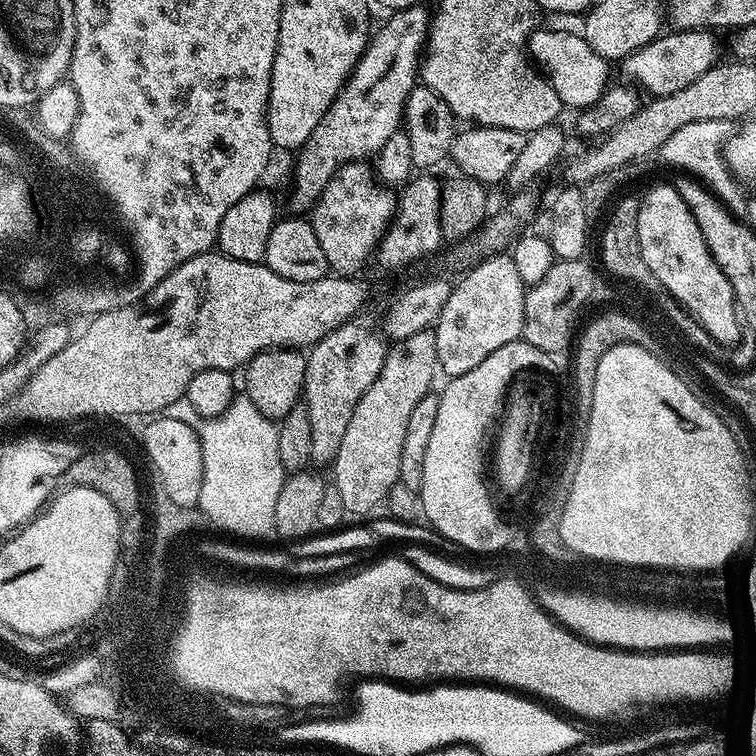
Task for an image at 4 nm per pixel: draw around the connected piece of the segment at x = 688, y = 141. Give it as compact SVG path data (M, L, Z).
M707 120L706 122L690 122L690 126L682 126L659 150L659 155L674 167L680 168L685 173L691 174L699 180L717 200L721 200L728 208L740 210L745 207L745 189L739 180L728 169L728 163L724 160L724 146L730 135L730 124L726 120Z

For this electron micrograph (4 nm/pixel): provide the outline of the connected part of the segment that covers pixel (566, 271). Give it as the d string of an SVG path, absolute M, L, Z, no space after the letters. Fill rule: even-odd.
M557 260L550 266L550 274L542 282L531 285L524 293L524 334L522 339L538 350L555 354L569 351L574 340L572 327L575 316L584 308L584 303L592 296L592 287L598 284L597 276L590 276L583 264L572 264L569 260Z

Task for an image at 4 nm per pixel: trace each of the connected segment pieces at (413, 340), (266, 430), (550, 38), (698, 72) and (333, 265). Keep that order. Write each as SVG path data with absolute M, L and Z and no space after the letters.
M435 331L419 332L389 347L380 377L362 394L358 406L354 406L342 446L338 446L338 454L330 465L331 483L338 488L342 506L349 512L355 510L366 516L387 501L390 490L400 479L406 422L410 422L410 414L419 399L433 391L435 376L438 376Z
M246 398L233 399L231 405L222 414L218 414L209 420L201 419L198 424L200 434L200 445L202 446L202 486L200 487L199 509L204 512L209 525L221 528L224 532L233 532L231 534L236 538L248 538L244 536L264 536L267 532L273 531L272 522L274 520L274 502L278 502L278 494L282 490L286 473L282 466L282 460L278 458L278 434L277 425L270 418L266 418L260 410L253 406Z
M544 30L533 32L528 36L525 48L528 58L537 66L553 88L561 96L567 95L567 86L557 83L558 76L570 75L570 102L574 108L588 108L607 91L609 61L592 50L581 33L568 30Z
M665 31L637 52L631 52L622 61L625 76L623 79L631 82L637 89L645 88L649 92L647 95L652 98L683 90L685 86L690 86L690 82L702 78L702 74L706 74L706 70L713 68L721 59L720 48L711 31L671 31Z
M364 162L341 164L328 179L328 185L310 213L318 246L326 254L329 269L336 274L356 274L375 253L384 231L396 214L396 196L378 183L373 169Z

